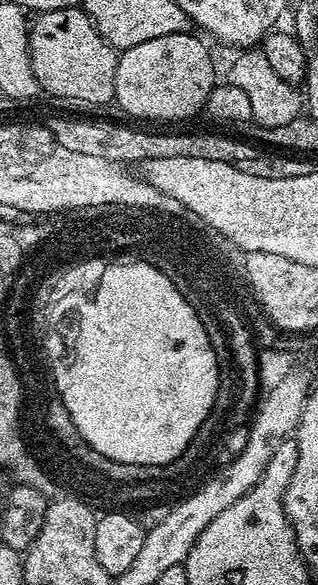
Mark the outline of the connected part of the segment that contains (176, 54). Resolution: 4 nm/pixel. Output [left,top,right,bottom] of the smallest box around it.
[115,31,214,120]

